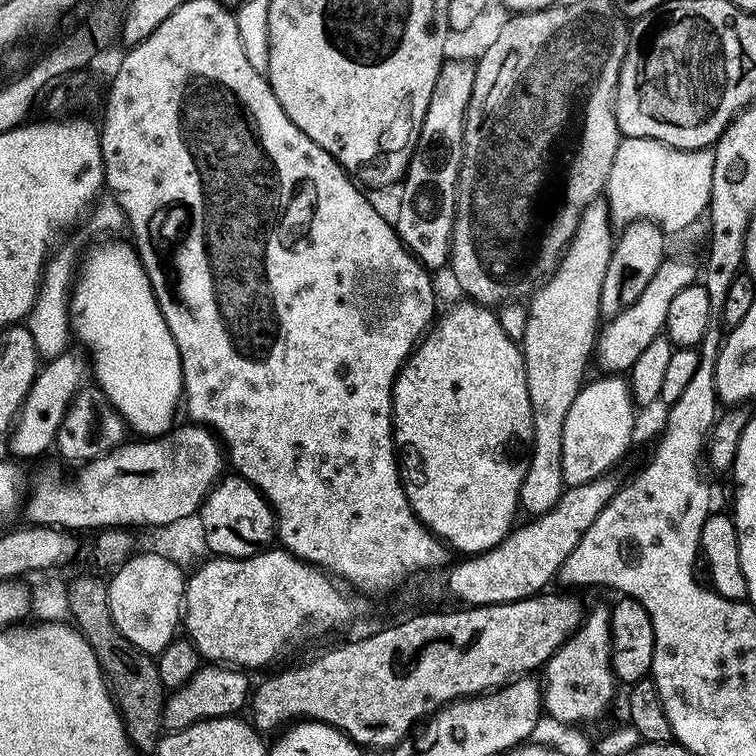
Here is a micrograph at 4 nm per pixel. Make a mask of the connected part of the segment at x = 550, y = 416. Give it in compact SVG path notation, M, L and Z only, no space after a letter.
M602 198L592 200L580 216L576 238L564 254L561 273L545 281L529 299L530 308L524 318L520 345L532 408L533 444L519 507L528 518L549 512L566 486L562 474L563 424L584 384L584 372L597 345L602 281L614 247L610 230L612 223L607 201Z

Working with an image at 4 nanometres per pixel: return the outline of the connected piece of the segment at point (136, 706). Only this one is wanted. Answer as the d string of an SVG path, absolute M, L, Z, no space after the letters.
M80 578L68 586L69 615L75 627L91 645L105 674L109 689L116 701L120 715L127 726L132 743L141 752L155 751L163 731L164 703L168 694L160 680L157 661L146 652L138 650L118 630L113 620L107 585L94 578Z

